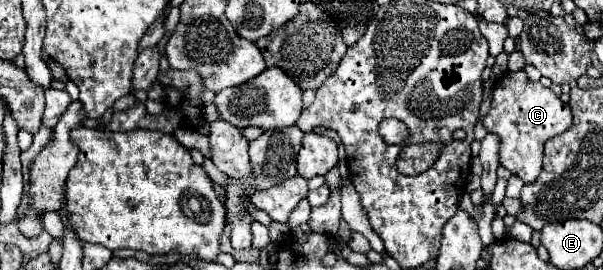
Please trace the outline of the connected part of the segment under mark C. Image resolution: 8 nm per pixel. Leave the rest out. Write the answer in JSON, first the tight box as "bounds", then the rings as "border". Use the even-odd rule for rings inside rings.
{"bounds":[483,71,571,183],"border":[[[515,71],[507,73],[499,79],[493,91],[493,101],[487,117],[483,119],[487,131],[497,133],[501,139],[501,149],[499,149],[499,161],[505,169],[509,169],[513,175],[521,177],[525,183],[535,183],[539,173],[541,173],[541,159],[543,159],[543,145],[547,139],[561,135],[563,131],[569,129],[571,125],[571,109],[567,103],[563,103],[551,89],[545,89],[541,83],[531,83],[525,75],[525,71]]]}

